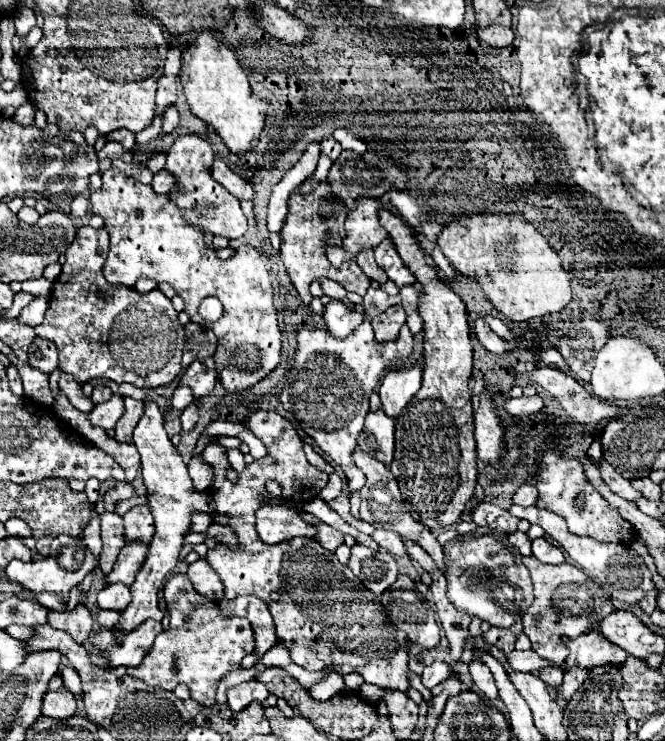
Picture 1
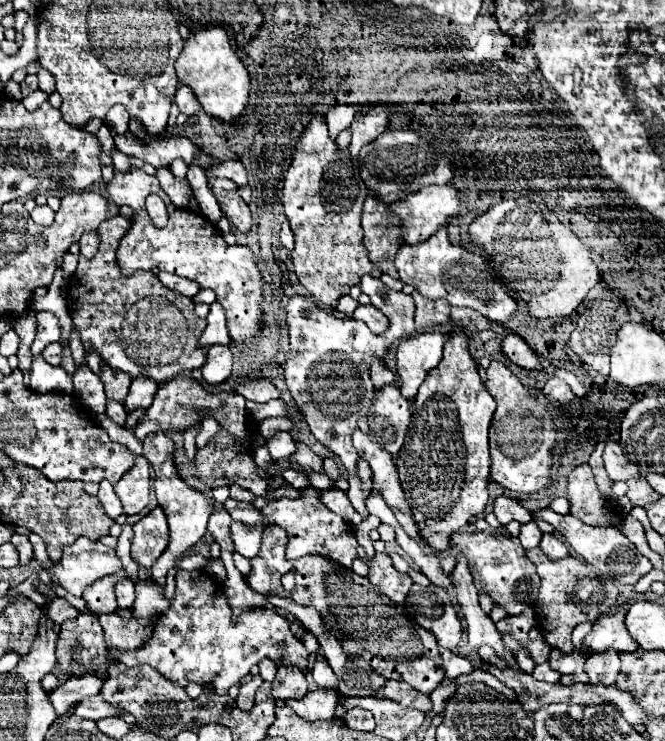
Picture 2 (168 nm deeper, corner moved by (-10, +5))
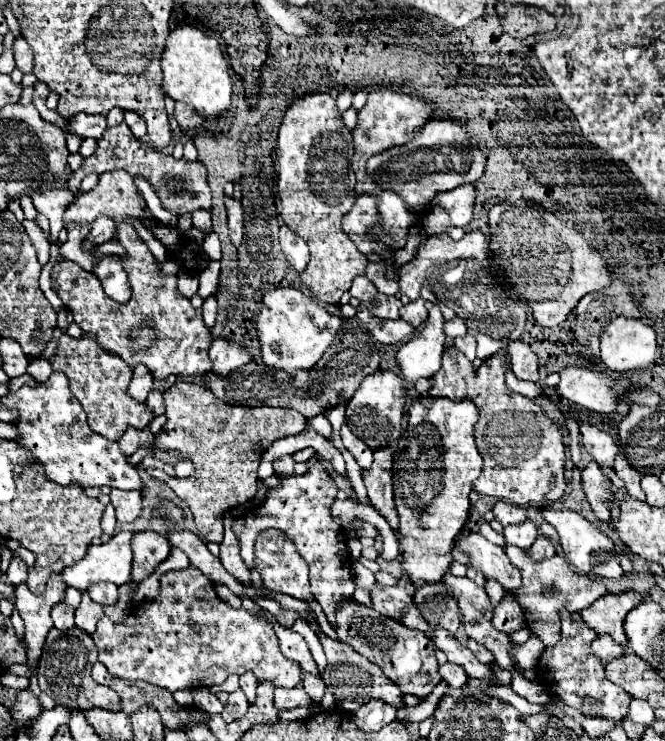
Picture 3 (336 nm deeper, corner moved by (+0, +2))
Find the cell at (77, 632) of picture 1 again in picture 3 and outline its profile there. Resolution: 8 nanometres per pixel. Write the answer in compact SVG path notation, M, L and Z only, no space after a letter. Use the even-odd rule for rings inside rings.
M74 627L70 631L60 631L60 629L50 629L40 661L38 661L38 681L40 681L40 689L50 695L58 705L66 707L66 709L108 709L108 711L120 711L120 697L116 691L112 691L110 687L98 685L90 671L92 665L98 661L98 653L96 653L96 645L92 641L92 637L88 633L84 633L82 629Z

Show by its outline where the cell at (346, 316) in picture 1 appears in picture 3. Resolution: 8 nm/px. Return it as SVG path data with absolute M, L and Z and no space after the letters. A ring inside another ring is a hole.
M364 305L358 307L358 315L356 315L366 327L368 331L376 337L376 341L380 343L400 343L404 337L408 337L410 333L414 333L416 329L402 321L402 319L396 319L396 321L388 321L388 319L376 319Z

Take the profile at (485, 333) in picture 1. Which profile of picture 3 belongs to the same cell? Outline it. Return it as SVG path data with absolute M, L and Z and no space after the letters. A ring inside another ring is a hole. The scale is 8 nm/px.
M512 341L512 345L508 345L506 351L510 353L512 373L518 379L538 383L538 359L536 359L536 353L522 341Z

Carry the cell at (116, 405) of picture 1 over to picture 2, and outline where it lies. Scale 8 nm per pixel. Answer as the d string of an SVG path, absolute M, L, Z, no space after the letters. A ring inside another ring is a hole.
M134 378L128 390L128 396L124 400L124 408L126 412L138 410L138 408L146 408L150 406L150 398L154 398L154 390L158 388L158 384L154 384L152 378Z

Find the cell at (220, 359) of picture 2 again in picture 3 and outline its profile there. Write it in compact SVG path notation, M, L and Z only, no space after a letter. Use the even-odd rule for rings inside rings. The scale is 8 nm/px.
M214 339L212 347L210 347L210 359L214 363L216 373L220 373L220 377L226 377L228 373L248 365L252 361L252 355L248 353L248 349L240 343L232 343L226 339Z

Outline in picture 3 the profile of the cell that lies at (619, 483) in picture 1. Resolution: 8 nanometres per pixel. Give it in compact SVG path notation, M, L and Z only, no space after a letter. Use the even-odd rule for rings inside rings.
M580 423L580 437L582 437L584 449L592 455L592 459L598 465L610 465L612 467L616 453L618 453L618 447L608 433L598 429L596 425Z

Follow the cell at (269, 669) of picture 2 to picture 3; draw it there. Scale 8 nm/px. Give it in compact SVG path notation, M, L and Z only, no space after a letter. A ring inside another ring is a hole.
M244 673L244 677L240 677L240 689L244 691L250 705L256 699L256 687L258 687L258 681L256 681L256 677L252 673Z

